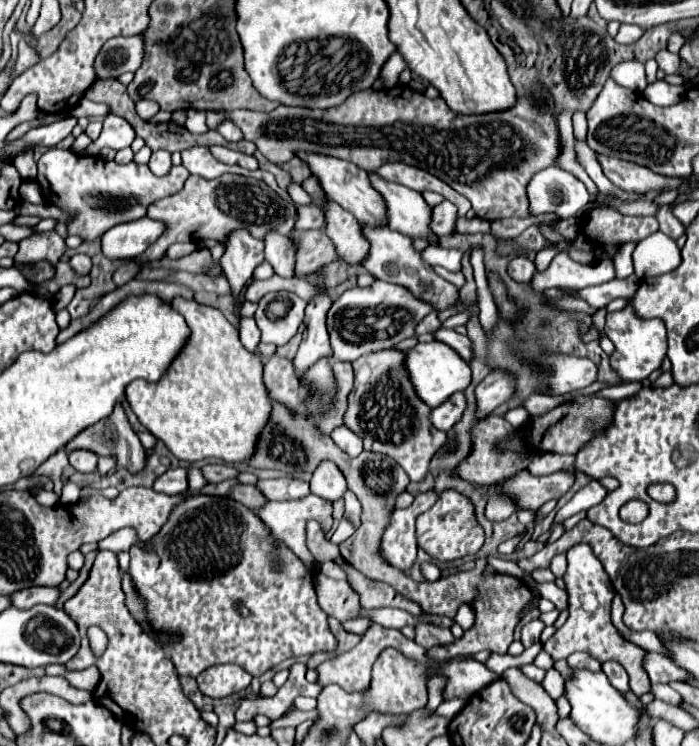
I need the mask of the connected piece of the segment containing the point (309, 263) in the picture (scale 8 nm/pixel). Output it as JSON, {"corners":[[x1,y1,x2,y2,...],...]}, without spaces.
{"corners":[[293,229,293,243,295,243,295,275,303,277,313,273,331,261,337,259,335,247,321,231,301,231]]}

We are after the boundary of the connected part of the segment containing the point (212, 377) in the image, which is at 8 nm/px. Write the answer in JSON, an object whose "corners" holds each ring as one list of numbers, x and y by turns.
{"corners":[[181,297,173,299,173,307,185,317,191,337,189,345,185,345,185,353,177,357,177,361,169,367,169,373,157,383,133,381,129,389,125,389,125,397,139,417,139,421,153,433,159,441,167,445,167,449,181,461,201,461,207,457,221,459,225,463,247,463,255,451,257,441,269,423,273,405,269,391,263,383,263,359,257,353,251,353,243,347,239,339,239,331,225,319,219,309,199,305,195,301,187,301]]}

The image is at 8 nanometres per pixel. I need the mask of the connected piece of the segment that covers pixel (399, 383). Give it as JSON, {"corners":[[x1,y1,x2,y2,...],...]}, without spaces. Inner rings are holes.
{"corners":[[381,349,367,353,359,359,353,361,355,369,355,383,353,389,347,397,347,411,343,417,343,423,357,433,363,439,363,449,365,451,377,451,393,457,405,473,411,477,411,481,421,481,429,473,429,461,435,455,435,451,447,441,447,431,439,431,431,423,431,407,425,405,425,401,417,395,407,365,405,365,405,351,399,349]]}

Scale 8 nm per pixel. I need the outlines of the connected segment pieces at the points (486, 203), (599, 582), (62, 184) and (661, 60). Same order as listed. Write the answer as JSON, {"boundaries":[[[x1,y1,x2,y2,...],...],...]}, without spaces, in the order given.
{"boundaries":[[[395,85,391,89,379,91,355,91,341,105,331,109,279,105,273,113,257,113,249,109,237,109,233,113,207,113,209,129,215,129,217,123,225,117,229,117,243,131,243,137,247,141,253,141,257,149,273,163,289,161,299,151,303,151,347,159,367,173,377,171,387,161,403,161,407,165,425,169,441,181,445,181,447,185,451,185,461,195,465,195,471,201,471,209,477,213,477,217,487,221,529,216,529,201,525,189,531,177,537,171,555,165,555,159,559,155,557,123,549,121,549,113,537,113,537,109,529,109,525,101,517,101,513,109,503,113,461,117,451,113,451,109,445,105,441,97,429,99,423,93,411,89,409,85]],[[585,543,575,545,575,549,569,549,567,561,569,561,569,567,567,567,567,573,563,579,567,583,567,593,569,593,569,619,565,621,563,627,557,629,557,633,549,641,545,641,543,649,553,657,553,661,567,659,575,651,589,653,599,663,617,661,629,673,631,691,635,695,647,693,651,689,649,675,643,667,647,651,643,647,627,641,617,631,617,627,611,623,611,599,615,595,615,589,609,581,609,575,605,573,603,565,601,565,601,561,593,555,591,547]],[[59,147,45,151,37,167,37,183,45,201,67,213,67,233,79,235,83,241,95,241,115,225,145,217,151,203,177,193,189,177,183,165,173,165,167,175,157,177,149,165,137,165,135,161,119,165,117,161,103,161,95,155,79,155]],[[661,49,656,54,655,59,659,63,659,69,663,69,667,75,671,73,679,73,679,55,667,51,667,49]]]}

